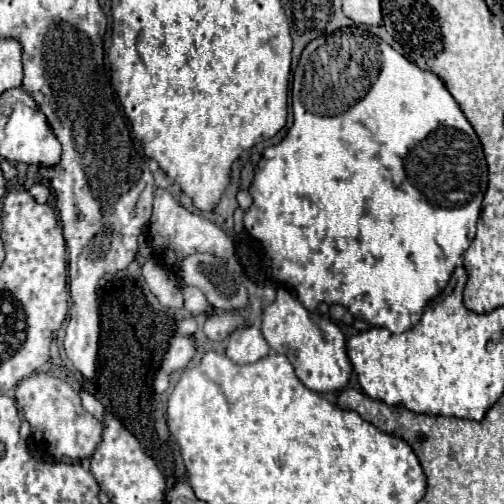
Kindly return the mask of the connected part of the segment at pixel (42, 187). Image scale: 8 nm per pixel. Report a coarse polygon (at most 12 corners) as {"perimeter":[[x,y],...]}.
{"perimeter":[[36,182],[30,192],[40,204],[50,198],[50,188]]}

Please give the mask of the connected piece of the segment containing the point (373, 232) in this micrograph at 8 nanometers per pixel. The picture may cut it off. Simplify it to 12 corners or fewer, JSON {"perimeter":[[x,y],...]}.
{"perimeter":[[358,26],[312,40],[244,228],[308,312],[418,324],[480,140]]}

